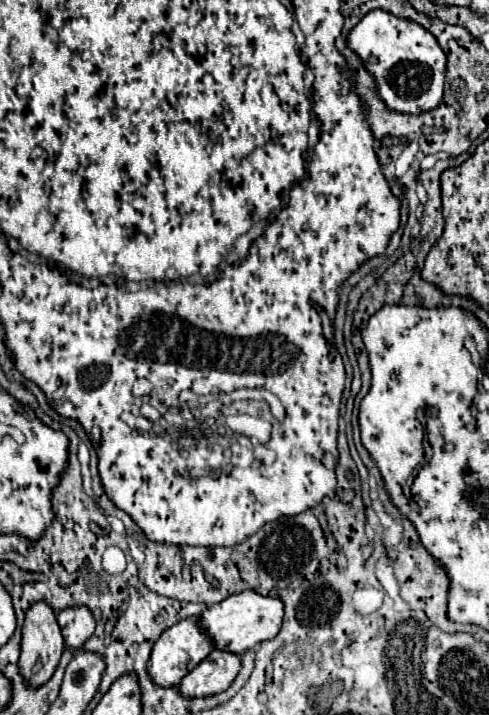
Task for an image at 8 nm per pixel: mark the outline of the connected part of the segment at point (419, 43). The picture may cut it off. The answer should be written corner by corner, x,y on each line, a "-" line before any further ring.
375,9
353,27
347,37
347,47
357,53
363,63
369,63
369,73
375,79
377,95
387,109
395,113
419,115
441,103
447,57
437,39
421,25

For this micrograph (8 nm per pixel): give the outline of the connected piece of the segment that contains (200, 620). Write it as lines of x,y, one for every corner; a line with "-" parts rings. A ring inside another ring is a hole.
243,591
243,593
227,597
225,601
213,607
207,607
197,617
197,625
205,631
205,635
209,635
213,649
241,655
253,645
265,639
273,639
279,633
281,619
283,619
283,603
277,597
263,597
255,591

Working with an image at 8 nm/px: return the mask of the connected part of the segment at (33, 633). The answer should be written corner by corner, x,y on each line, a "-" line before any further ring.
35,603
27,611
25,623
23,623
23,639
21,639
21,655
19,655
19,673
23,681
33,689
39,689
41,685
45,685
45,681
53,677
61,659
61,653
63,653
63,637
61,637
61,629
57,625
57,617
53,609
47,603

